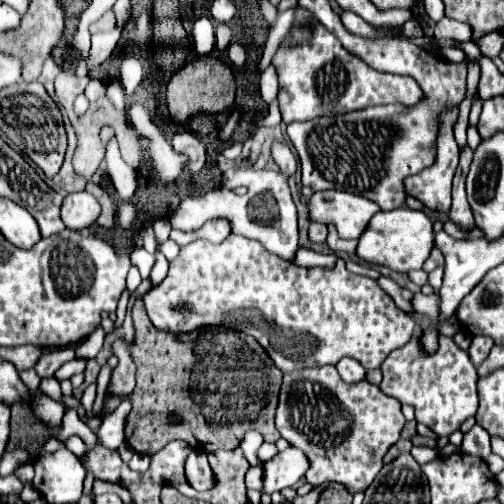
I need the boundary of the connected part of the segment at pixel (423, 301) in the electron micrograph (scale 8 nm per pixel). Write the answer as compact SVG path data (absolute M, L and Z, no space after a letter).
M416 293L414 299L412 299L412 305L416 309L416 313L420 315L426 315L426 317L438 317L438 305L440 305L440 297L438 293L432 293L432 295L422 295L422 293Z

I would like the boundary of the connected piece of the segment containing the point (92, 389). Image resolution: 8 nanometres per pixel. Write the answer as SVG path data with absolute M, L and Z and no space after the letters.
M92 383L92 385L88 385L86 389L84 389L82 398L80 400L81 406L84 407L88 417L92 418L92 407L94 401L96 399L96 383Z

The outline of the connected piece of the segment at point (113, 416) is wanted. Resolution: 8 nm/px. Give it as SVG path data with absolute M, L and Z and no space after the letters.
M122 401L117 409L120 409L120 412L115 410L112 413L104 414L102 424L96 433L102 444L112 450L117 450L125 443L124 424L125 418L130 412L130 403Z

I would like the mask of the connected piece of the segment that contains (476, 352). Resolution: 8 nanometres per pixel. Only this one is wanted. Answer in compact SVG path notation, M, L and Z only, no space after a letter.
M480 335L480 337L472 337L472 345L470 345L468 353L470 353L470 359L472 359L472 363L474 363L476 367L488 357L492 345L494 345L492 337L482 337L482 335Z

